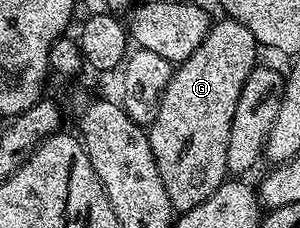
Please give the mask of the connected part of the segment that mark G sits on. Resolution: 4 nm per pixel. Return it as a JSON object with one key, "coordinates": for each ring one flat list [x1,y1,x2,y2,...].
{"coordinates":[[224,16,221,22,213,21,208,27,204,43,185,62,173,69,172,78,166,84,160,98,158,116,147,127,150,148,156,157,162,184,166,184,166,196,170,196,173,211,183,212,202,204,229,177,226,164,226,148,230,144,230,124,234,120,234,108,238,108,238,96,242,96,242,84,246,76,258,65,258,43,254,32,234,19]]}

